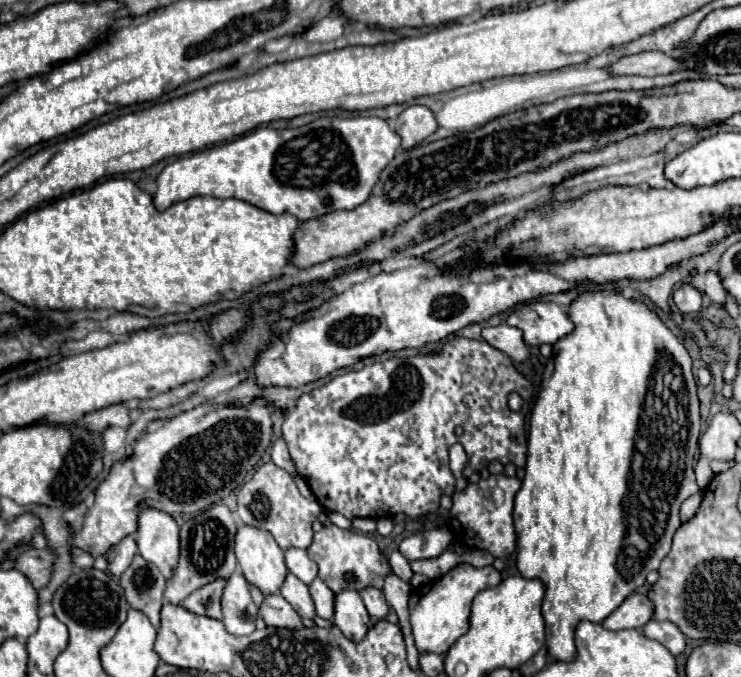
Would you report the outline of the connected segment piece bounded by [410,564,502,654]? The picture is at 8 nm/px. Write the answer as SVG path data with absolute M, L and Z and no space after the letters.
M458 564L452 568L446 576L438 578L428 594L420 598L420 602L414 606L410 604L410 624L412 624L412 634L418 652L436 652L444 654L460 636L464 636L470 628L470 612L472 612L472 600L478 592L498 586L502 582L502 574L492 568L474 568L472 564Z

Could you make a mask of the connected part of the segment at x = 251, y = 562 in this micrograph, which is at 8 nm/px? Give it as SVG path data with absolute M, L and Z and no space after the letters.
M240 526L236 536L236 558L248 584L260 588L264 596L280 592L288 570L284 552L268 532Z

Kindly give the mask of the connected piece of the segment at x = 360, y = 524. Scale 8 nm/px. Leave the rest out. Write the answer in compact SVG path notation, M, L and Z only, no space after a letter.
M354 518L352 528L360 530L364 534L374 534L376 532L376 520L374 518Z

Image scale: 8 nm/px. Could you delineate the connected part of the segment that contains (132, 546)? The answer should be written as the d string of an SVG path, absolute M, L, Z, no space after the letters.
M126 536L120 544L112 546L108 552L106 552L106 560L108 560L108 570L114 574L114 576L120 576L132 562L134 554L136 554L136 542L132 536Z

